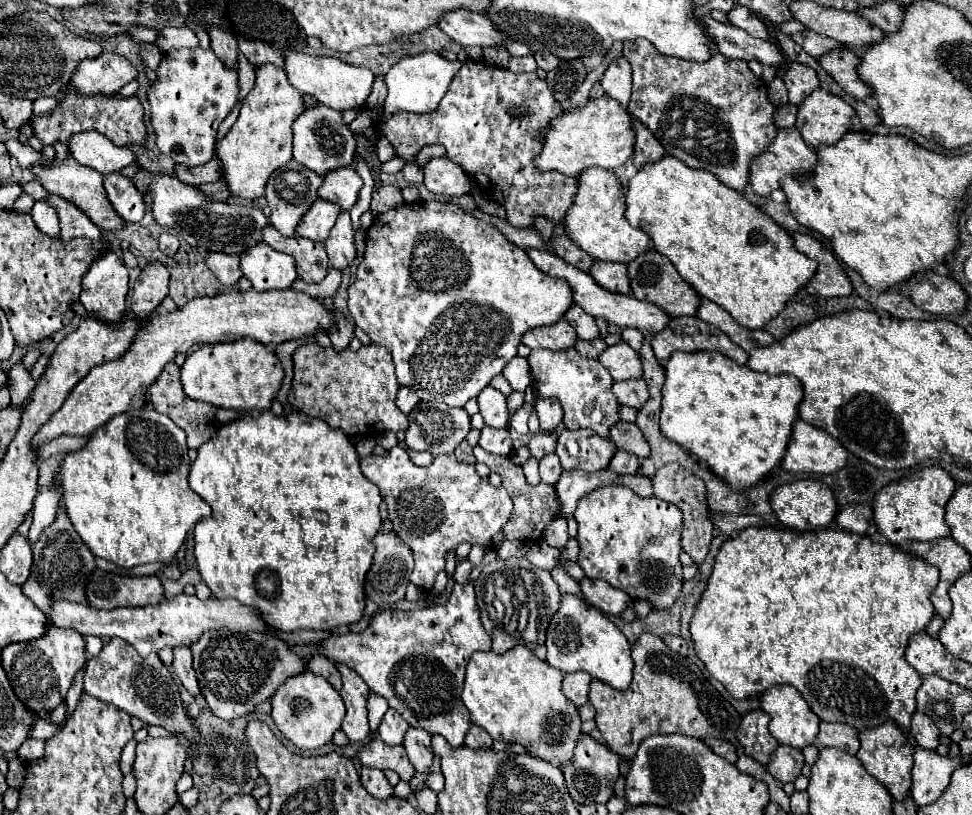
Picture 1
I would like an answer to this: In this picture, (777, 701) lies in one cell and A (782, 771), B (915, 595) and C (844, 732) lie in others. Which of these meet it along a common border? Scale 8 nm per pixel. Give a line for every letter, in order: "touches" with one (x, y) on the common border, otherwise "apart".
A: touches (791, 746)
B: touches (799, 695)
C: touches (817, 732)

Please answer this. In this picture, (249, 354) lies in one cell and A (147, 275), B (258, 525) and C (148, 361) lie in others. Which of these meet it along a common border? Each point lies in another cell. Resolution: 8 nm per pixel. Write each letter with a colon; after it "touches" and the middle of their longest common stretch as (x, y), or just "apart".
A: apart
B: touches (255, 411)
C: touches (239, 338)

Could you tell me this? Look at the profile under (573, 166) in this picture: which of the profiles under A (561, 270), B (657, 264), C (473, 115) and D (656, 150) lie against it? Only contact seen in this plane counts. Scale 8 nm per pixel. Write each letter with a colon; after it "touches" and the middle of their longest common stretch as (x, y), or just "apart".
A: apart
B: apart
C: touches (540, 151)
D: touches (635, 137)

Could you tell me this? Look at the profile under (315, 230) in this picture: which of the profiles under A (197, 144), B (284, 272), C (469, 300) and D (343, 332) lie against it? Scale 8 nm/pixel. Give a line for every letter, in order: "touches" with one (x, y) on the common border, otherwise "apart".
A: apart
B: apart
C: apart
D: apart

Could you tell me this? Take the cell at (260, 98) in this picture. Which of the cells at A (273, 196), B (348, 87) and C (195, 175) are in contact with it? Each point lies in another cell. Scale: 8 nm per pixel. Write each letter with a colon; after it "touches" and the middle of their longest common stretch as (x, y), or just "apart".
A: touches (271, 174)
B: touches (291, 83)
C: touches (220, 167)

